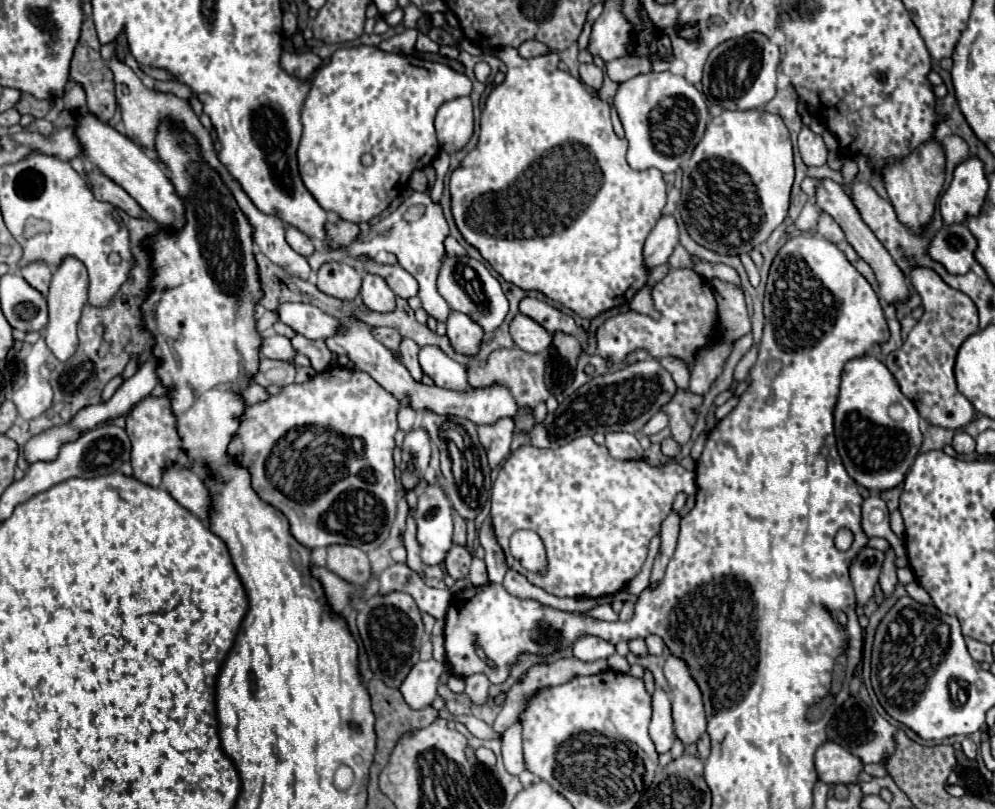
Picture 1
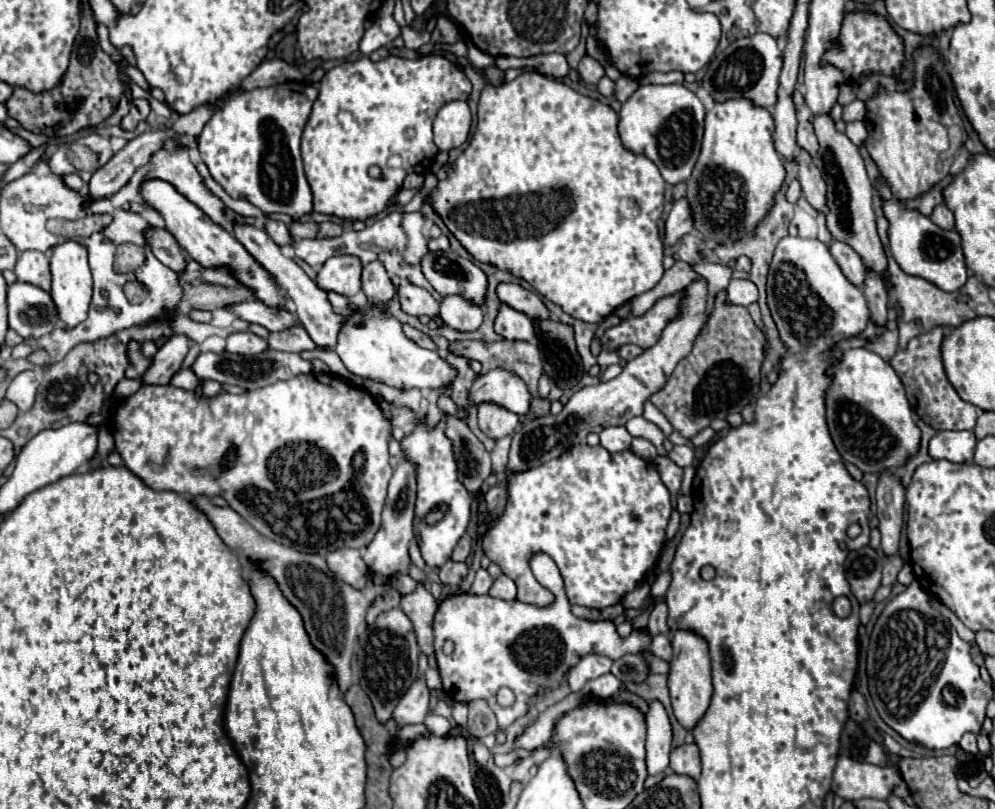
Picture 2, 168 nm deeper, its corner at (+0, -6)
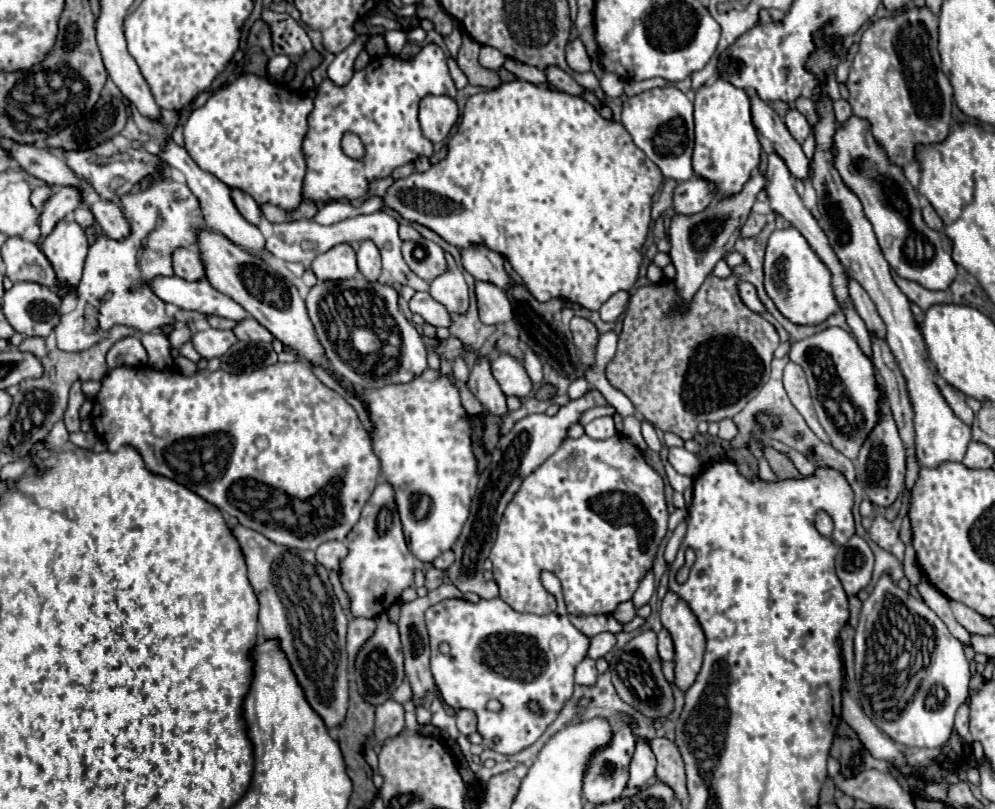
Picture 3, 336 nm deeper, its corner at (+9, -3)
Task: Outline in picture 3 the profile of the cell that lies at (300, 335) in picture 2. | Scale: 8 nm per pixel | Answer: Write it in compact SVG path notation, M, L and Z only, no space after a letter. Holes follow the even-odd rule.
M246 316L244 320L238 320L236 326L232 328L232 332L236 334L238 340L246 340L246 342L272 342L272 334L258 324L252 316Z

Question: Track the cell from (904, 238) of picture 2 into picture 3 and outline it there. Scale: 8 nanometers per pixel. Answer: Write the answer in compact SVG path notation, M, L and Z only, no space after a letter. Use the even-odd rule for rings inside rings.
M850 116L844 124L836 124L834 132L834 168L840 172L846 188L858 196L864 208L864 216L874 228L878 246L890 264L890 268L906 280L918 282L928 290L946 290L958 272L950 256L950 240L930 230L920 214L920 200L916 188L908 182L902 168L888 160L888 154L872 136L868 120Z

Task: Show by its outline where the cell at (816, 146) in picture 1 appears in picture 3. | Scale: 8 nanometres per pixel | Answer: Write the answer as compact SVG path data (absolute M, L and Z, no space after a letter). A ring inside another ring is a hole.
M790 108L790 110L786 112L784 122L786 122L792 138L794 138L798 144L802 144L802 142L808 138L808 134L810 134L810 124L808 124L808 120L806 120L796 108Z

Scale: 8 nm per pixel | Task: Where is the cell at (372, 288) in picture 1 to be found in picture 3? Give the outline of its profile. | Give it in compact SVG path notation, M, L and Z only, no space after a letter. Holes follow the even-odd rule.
M364 240L358 248L358 270L368 278L368 280L378 280L380 274L380 252L372 240Z

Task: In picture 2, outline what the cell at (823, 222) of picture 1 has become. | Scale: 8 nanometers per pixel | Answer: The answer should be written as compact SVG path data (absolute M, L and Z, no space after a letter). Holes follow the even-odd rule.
M833 239L833 243L829 245L829 251L839 263L841 271L847 275L847 279L857 287L861 287L865 279L865 267L861 263L861 257L853 251L853 247L849 247L847 243L837 243L837 239Z

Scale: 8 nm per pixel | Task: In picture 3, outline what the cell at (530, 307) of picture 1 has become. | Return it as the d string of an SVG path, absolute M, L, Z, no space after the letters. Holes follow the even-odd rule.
M470 244L466 248L460 248L462 254L462 266L476 278L484 282L492 282L500 286L502 290L508 290L510 276L504 270L504 260L498 252L490 250L484 244Z

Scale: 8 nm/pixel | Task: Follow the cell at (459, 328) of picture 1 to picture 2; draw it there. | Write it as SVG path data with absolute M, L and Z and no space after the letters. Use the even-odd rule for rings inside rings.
M449 295L441 301L439 315L445 325L451 329L457 329L461 333L467 331L477 331L483 323L483 311L475 303L471 303L465 297L459 295Z

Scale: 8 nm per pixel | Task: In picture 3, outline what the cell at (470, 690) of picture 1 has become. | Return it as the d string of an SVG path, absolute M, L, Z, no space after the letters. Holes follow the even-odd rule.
M458 710L456 712L456 720L458 720L458 730L464 736L476 732L476 714L472 710Z

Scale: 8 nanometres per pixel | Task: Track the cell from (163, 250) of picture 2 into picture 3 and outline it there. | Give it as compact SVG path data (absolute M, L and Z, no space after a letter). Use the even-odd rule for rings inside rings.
M180 248L174 252L174 274L188 282L198 282L206 278L204 262L200 260L200 252L192 248Z

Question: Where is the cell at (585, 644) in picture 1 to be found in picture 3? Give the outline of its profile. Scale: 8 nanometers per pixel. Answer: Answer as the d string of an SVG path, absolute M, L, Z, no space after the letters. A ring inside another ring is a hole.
M584 658L576 668L576 684L580 686L594 686L598 678L596 662L592 658Z

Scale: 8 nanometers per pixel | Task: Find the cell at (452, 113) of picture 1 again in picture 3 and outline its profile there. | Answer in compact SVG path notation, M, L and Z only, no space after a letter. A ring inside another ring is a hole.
M424 96L418 108L418 122L430 142L446 140L450 128L458 120L458 106L450 96Z

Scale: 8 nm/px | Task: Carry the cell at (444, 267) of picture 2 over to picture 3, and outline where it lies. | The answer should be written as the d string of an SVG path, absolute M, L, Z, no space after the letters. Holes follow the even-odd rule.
M424 238L420 242L412 242L412 240L404 242L402 244L402 256L404 256L406 264L410 266L410 270L416 276L420 276L420 278L424 278L428 282L434 280L436 276L440 276L446 270L444 250L438 244L434 244L430 240L424 240ZM416 248L420 248L426 256L420 258L420 260L416 260L416 256L414 256Z

